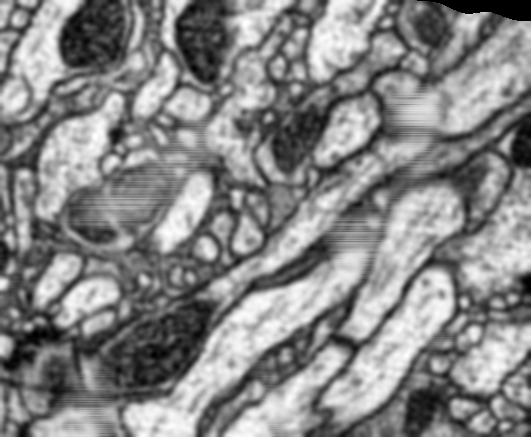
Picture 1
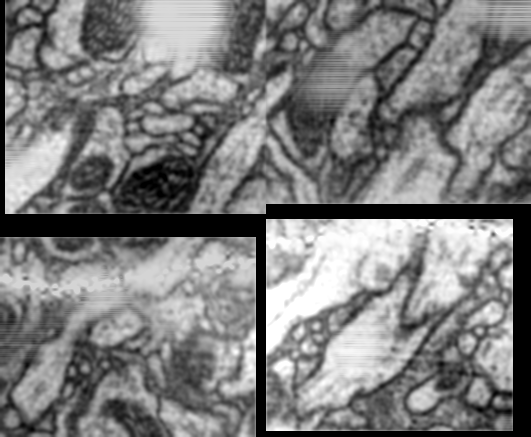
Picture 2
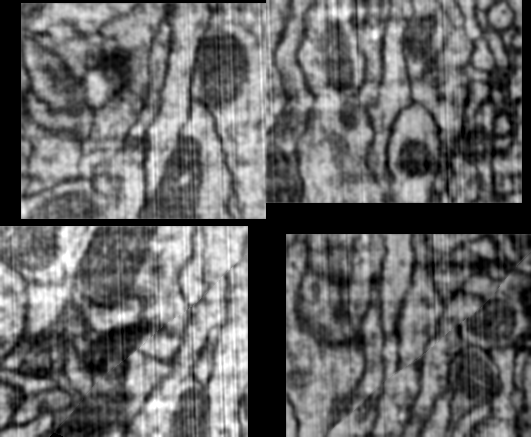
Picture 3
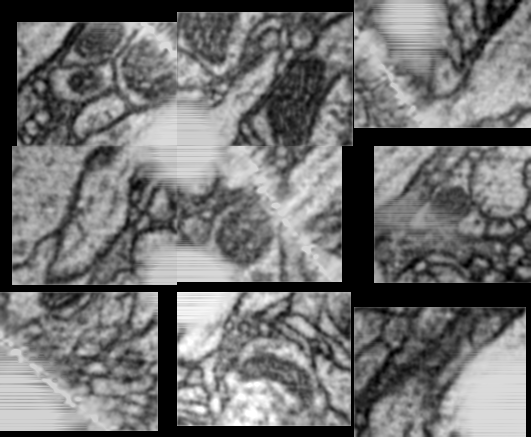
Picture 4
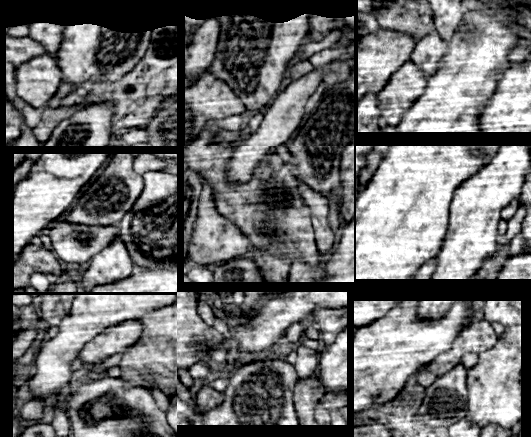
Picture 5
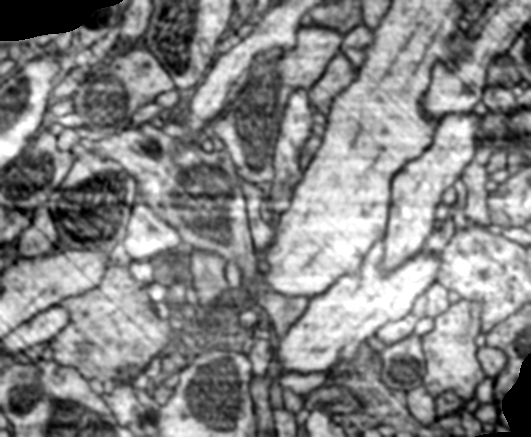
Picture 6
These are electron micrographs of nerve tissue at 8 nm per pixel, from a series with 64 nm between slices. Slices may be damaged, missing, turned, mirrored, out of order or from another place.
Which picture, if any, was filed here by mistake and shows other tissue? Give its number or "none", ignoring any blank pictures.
3

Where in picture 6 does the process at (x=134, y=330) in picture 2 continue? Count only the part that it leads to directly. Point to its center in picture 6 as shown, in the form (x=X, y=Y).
(x=45, y=328)

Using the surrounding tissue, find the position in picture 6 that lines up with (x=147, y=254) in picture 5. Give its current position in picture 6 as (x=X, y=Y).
(x=75, y=230)

